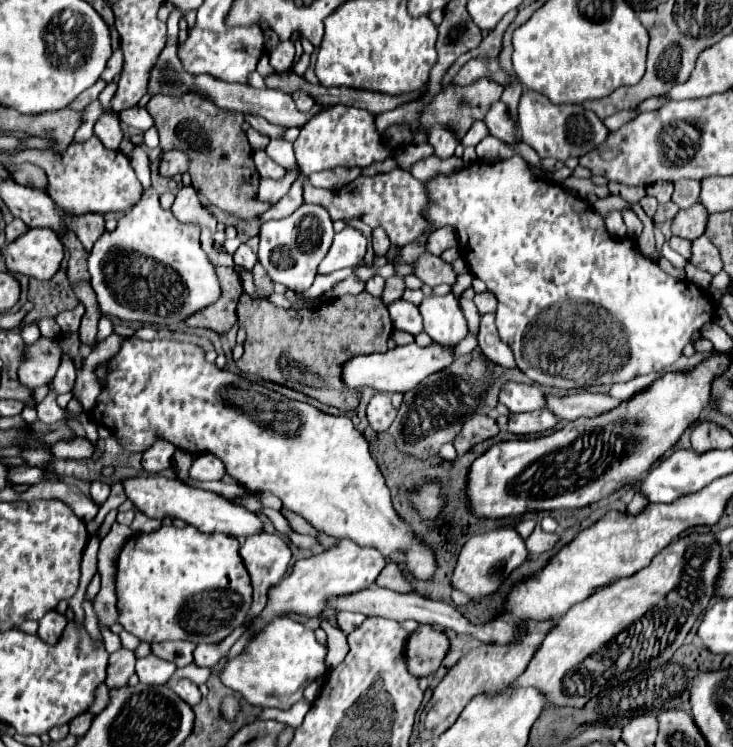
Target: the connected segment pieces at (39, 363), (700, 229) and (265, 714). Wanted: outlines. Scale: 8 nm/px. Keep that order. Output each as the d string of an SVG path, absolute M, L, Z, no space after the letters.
M39 338L35 344L25 346L23 362L17 370L19 384L33 390L37 386L45 386L49 380L53 380L57 366L61 362L61 348L55 340Z
M695 204L687 210L679 210L677 216L673 218L673 224L671 224L671 232L679 238L685 238L685 240L695 240L699 238L703 232L705 232L705 226L707 226L707 210L703 210L703 206Z
M301 698L299 702L295 702L289 710L279 710L279 708L263 708L263 712L259 714L257 720L276 720L283 724L289 724L291 728L299 726L299 722L303 722L303 716L307 714L311 706Z

